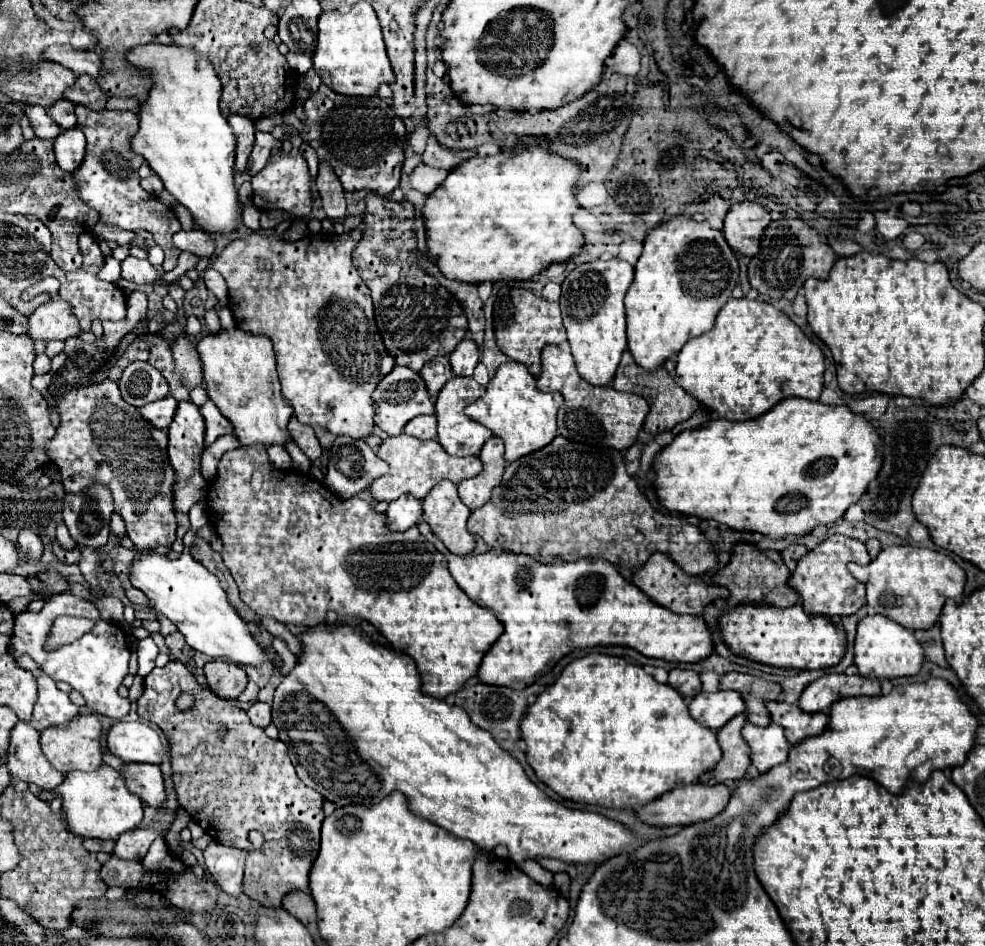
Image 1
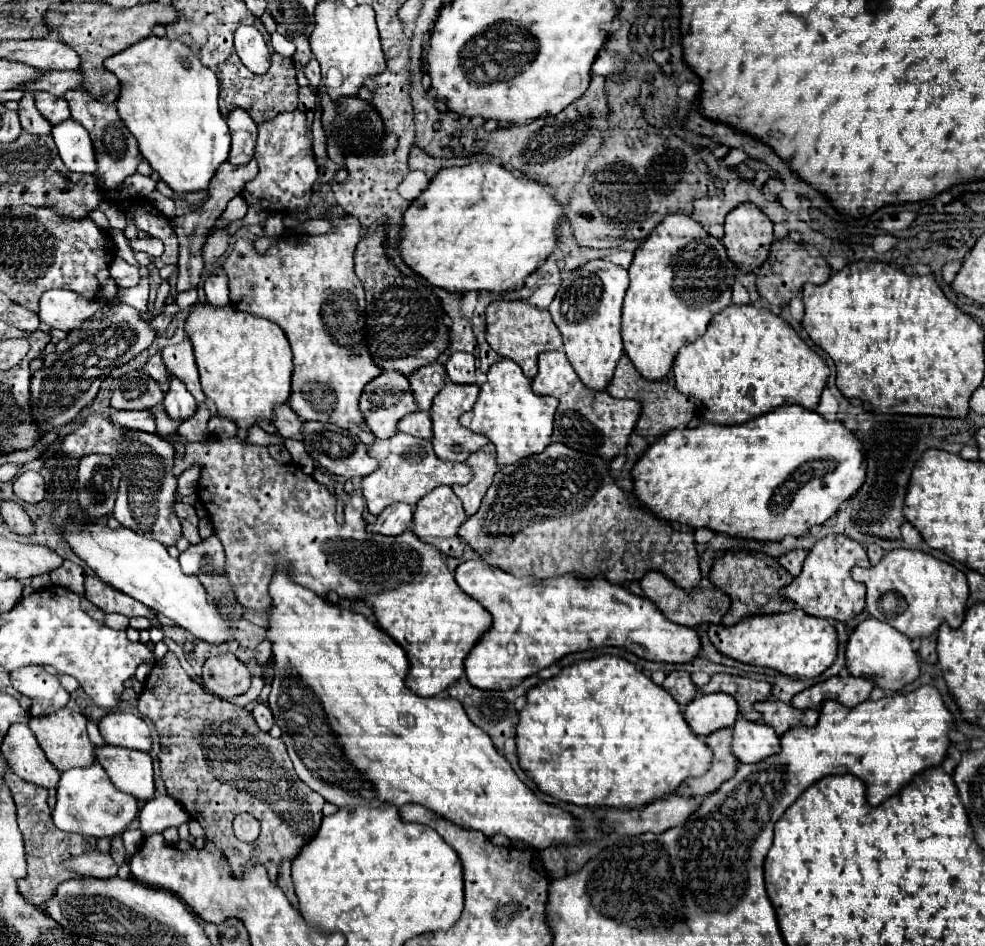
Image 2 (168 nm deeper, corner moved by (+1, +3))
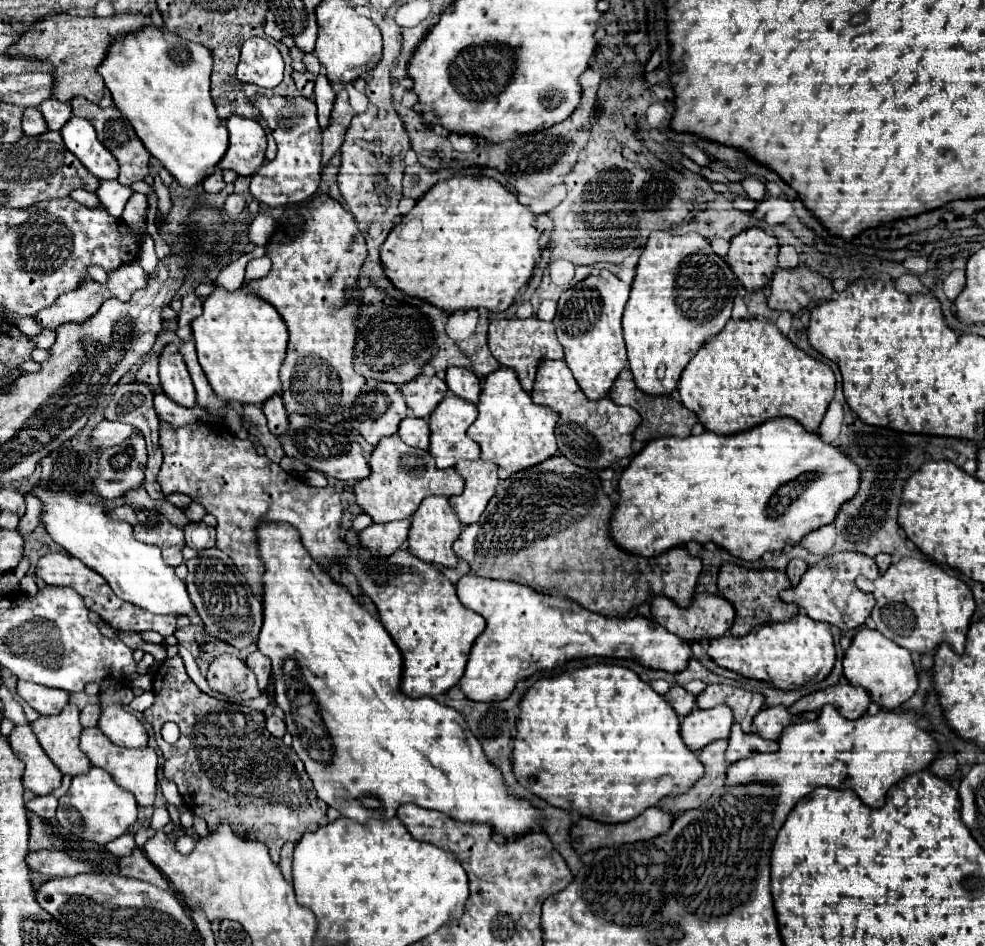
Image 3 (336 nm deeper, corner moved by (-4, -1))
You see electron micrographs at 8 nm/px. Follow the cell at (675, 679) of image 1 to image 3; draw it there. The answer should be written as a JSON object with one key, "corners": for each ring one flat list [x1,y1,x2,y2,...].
{"corners":[[672,686,672,688,664,694,664,698,672,704,672,708,676,710,678,716,690,714,690,712,694,710,694,706,696,706,696,696,690,694,688,690,684,690,682,686]]}

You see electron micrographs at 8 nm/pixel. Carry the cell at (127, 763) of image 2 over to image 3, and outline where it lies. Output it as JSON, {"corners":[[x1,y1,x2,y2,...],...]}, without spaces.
{"corners":[[86,728,82,732,80,738,80,748,82,752,86,752,86,756,90,758,92,766,98,766,102,770,106,770,116,782,118,786,122,786,124,790,130,790,136,796,136,802,140,806,152,806,154,804,154,796,156,796,156,752,152,748,124,748,124,746,116,746,112,744,102,732,100,728]]}

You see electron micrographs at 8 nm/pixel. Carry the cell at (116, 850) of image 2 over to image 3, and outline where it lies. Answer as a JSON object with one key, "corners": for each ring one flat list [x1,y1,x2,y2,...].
{"corners":[[134,848,130,856,120,858,118,866,120,866,120,874,122,874,122,876,138,878,138,880,150,882,150,884,154,884,154,886,160,886,160,888,164,888,164,890,170,890,168,880,148,862,148,858,142,854,140,848]]}

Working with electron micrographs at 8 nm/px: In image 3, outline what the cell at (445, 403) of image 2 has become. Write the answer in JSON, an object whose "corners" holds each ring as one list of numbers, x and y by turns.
{"corners":[[448,392,444,400,436,406,436,410,430,416,430,454,436,460,438,468,452,468,460,460,478,460,480,458,480,446,466,436,468,426,476,420,478,408,476,404,468,404,464,398,458,398,456,394]]}

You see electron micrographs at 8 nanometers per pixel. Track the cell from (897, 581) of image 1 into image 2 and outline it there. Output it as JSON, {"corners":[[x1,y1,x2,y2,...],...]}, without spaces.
{"corners":[[891,550,877,566,853,568,853,580,867,586,867,612,893,626,909,640,927,638,941,624,959,628,965,618,965,604,969,596,967,578,955,566,933,558,931,554,919,550]]}

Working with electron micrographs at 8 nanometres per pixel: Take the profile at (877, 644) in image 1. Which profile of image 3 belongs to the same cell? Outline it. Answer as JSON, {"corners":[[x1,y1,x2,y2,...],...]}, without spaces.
{"corners":[[860,628,850,648,846,650,844,676,848,678,850,684,862,686,864,690,868,690,872,702,888,710,894,710,900,704,904,704,918,688,918,674,910,652,898,646,896,642,888,640,882,632,870,630,870,628]]}

